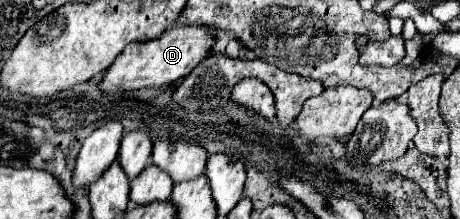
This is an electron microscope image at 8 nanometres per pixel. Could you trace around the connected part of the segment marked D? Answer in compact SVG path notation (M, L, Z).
M174 24L164 34L154 40L144 40L138 44L128 44L124 52L106 70L100 86L106 92L118 90L140 90L146 86L162 86L168 82L178 82L188 76L210 52L216 38L216 28L186 28L186 24Z

